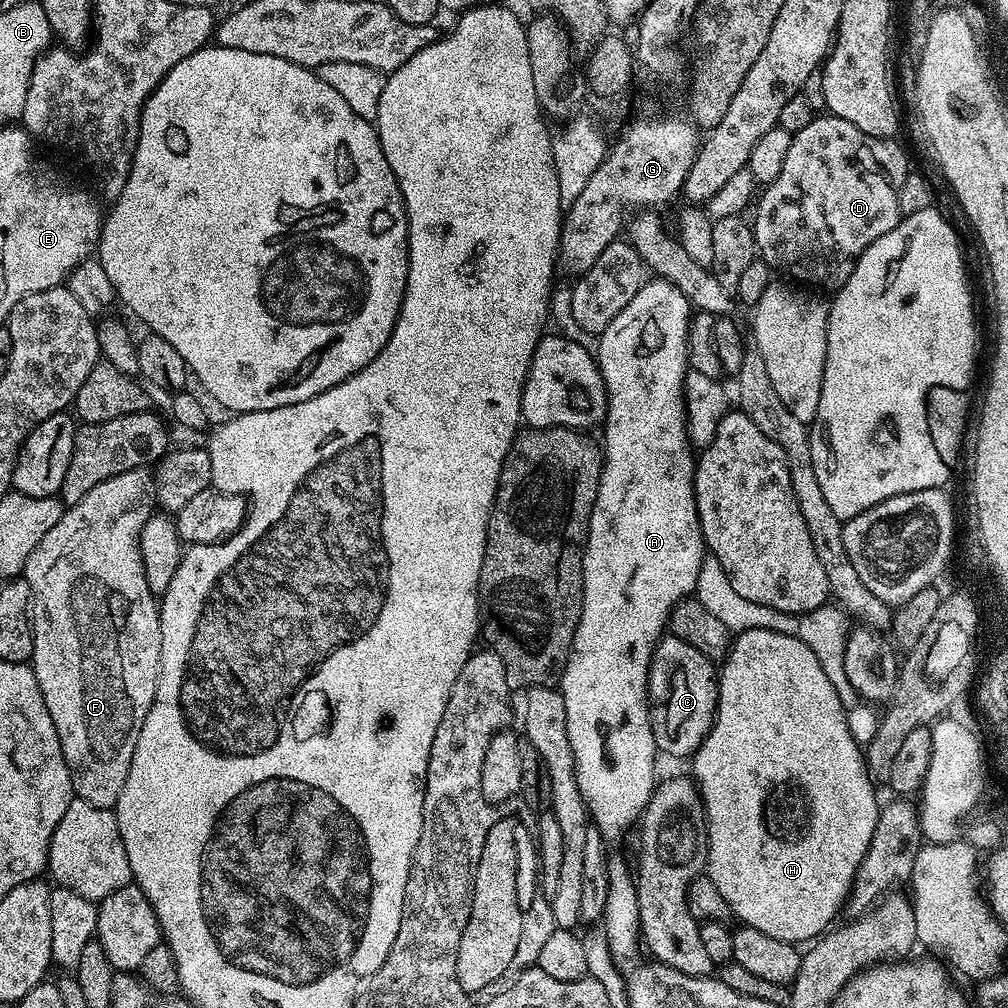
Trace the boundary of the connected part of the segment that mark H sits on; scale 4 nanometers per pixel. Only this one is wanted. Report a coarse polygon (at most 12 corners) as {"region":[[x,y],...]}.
{"region":[[739,633],[690,760],[706,875],[797,946],[882,807],[806,642]]}

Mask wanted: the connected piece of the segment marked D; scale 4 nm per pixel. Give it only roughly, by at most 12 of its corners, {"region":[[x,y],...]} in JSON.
{"region":[[813,115],[751,225],[759,259],[838,290],[902,217],[895,139]]}

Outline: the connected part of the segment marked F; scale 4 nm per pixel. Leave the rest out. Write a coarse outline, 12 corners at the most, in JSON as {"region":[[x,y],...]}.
{"region":[[147,467],[26,558],[73,793],[115,809],[160,677]]}

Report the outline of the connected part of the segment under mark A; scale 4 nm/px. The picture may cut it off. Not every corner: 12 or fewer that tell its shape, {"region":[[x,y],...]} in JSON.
{"region":[[678,286],[599,333],[584,601],[558,681],[605,840],[656,789],[648,667],[706,559]]}

